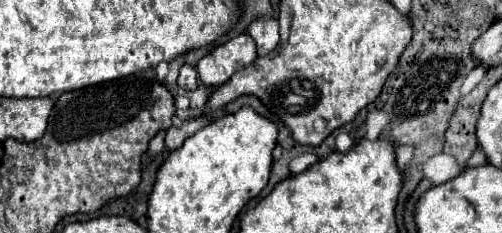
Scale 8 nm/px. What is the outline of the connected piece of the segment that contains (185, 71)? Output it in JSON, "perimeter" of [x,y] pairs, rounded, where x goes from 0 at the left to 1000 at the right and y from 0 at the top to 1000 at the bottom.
{"perimeter":[[[363,283],[355,326],[355,369],[367,386],[390,386],[394,378],[394,318],[382,283]]]}

